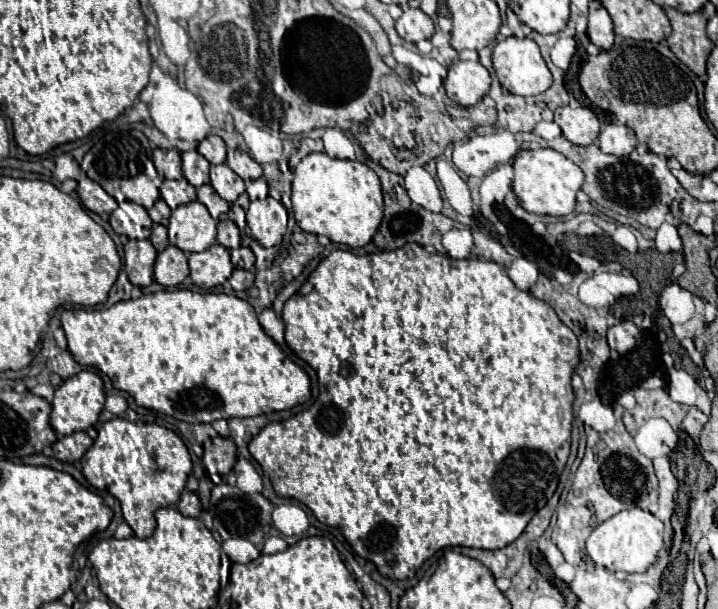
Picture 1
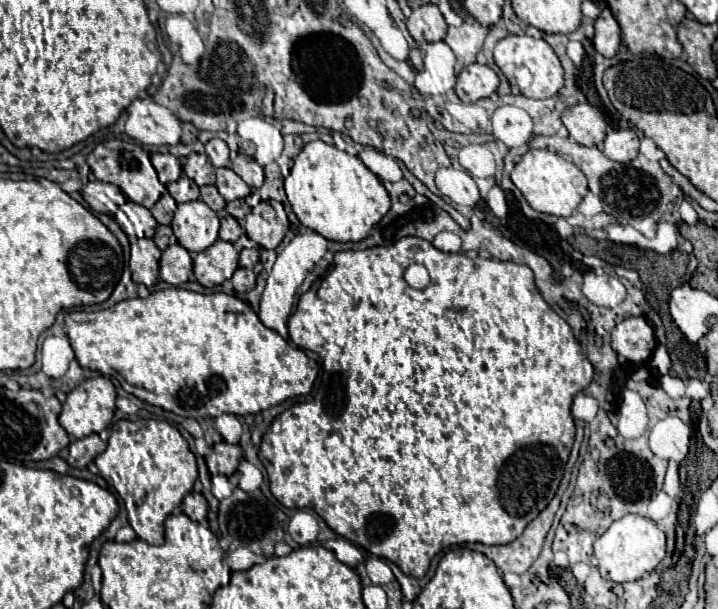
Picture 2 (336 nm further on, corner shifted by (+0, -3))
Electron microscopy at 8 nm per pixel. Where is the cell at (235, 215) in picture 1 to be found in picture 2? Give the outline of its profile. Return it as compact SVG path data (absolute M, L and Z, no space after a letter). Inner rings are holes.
M241 199L227 203L227 213L233 215L235 219L243 219L247 215L247 211L249 211L249 205L245 201L241 201Z

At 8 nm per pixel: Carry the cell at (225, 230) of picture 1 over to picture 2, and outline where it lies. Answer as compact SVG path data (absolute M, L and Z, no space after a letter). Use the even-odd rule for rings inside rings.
M227 215L227 217L223 217L223 219L221 219L221 229L219 229L219 237L221 237L223 241L235 243L235 241L237 241L237 239L241 237L241 233L243 233L243 229L239 227L239 223L237 223L237 219L235 219L235 217Z

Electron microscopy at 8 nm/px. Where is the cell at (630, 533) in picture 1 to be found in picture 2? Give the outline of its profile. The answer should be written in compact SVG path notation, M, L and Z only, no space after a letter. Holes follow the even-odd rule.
M625 515L611 523L611 527L595 541L595 557L603 579L615 583L637 581L641 575L651 573L665 557L665 533L655 521L641 515Z

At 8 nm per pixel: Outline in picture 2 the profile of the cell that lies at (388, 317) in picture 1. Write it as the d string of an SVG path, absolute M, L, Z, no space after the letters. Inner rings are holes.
M405 237L397 243L393 243L391 247L373 247L373 249L365 249L365 251L339 251L335 253L335 261L333 265L329 267L327 275L323 275L321 279L317 279L311 289L307 293L303 293L299 297L299 303L297 303L297 311L289 317L289 337L291 341L297 345L297 347L303 347L303 349L309 349L313 353L317 353L323 361L323 371L329 375L329 377L321 377L321 385L315 393L315 397L311 401L307 401L305 405L297 403L295 407L283 411L273 423L271 427L267 429L267 433L263 435L261 439L261 447L259 447L259 459L261 463L265 465L265 471L267 471L267 477L269 477L269 487L271 487L271 493L273 497L285 505L285 507L297 507L297 509L313 509L337 535L349 539L349 541L355 541L357 545L361 545L363 549L367 549L369 553L381 557L381 559L387 559L391 563L395 563L405 575L411 575L415 579L421 579L427 569L429 569L429 563L431 559L445 547L449 545L461 545L461 543L483 543L483 545L507 545L511 543L513 539L517 539L523 529L527 527L529 521L533 521L547 505L549 501L553 499L557 487L559 487L559 481L563 477L563 467L567 463L567 457L569 457L569 451L573 447L573 439L575 439L575 425L573 425L573 415L571 415L571 403L573 403L573 397L583 391L591 379L593 379L593 367L589 363L589 359L585 357L585 353L581 351L581 345L577 343L571 327L549 307L549 303L545 303L545 299L541 297L539 289L535 287L535 279L533 279L533 271L529 271L529 267L525 265L519 265L519 263L513 263L513 261L497 261L497 259L481 259L481 257L467 257L465 253L443 253L439 249L435 249L429 241L425 239L417 239L417 237ZM411 263L421 263L427 267L429 275L431 275L431 283L429 287L417 291L417 289L411 289L405 279L403 279L403 271L407 265Z

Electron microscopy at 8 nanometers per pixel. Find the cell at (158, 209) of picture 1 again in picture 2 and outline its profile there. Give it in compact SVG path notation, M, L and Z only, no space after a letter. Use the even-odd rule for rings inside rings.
M165 193L165 195L153 205L151 213L153 213L153 217L155 217L157 223L161 223L161 225L169 225L171 219L173 219L175 209L177 209L177 203L173 201L173 197L171 197L169 193Z

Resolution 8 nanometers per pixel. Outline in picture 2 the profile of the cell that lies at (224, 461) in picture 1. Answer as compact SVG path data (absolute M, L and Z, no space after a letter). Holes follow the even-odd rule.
M225 441L213 446L210 456L206 458L206 465L212 475L233 475L237 471L239 461L243 459L243 449L239 445L229 445Z

